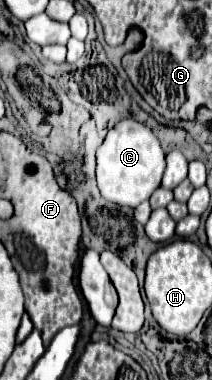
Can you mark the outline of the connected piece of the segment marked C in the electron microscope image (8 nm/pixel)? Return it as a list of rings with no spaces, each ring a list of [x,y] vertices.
[[[127,118],[119,120],[105,136],[97,150],[97,186],[101,196],[119,206],[137,208],[161,184],[165,170],[165,154],[157,136],[145,124]]]

